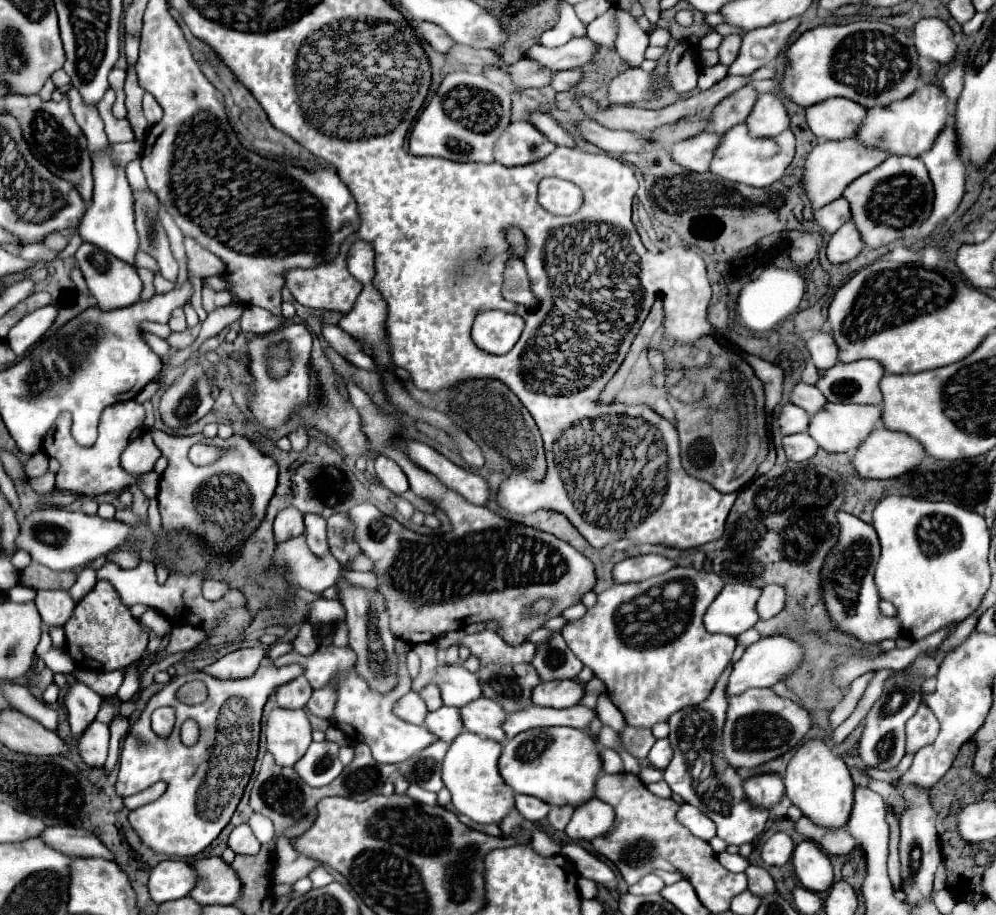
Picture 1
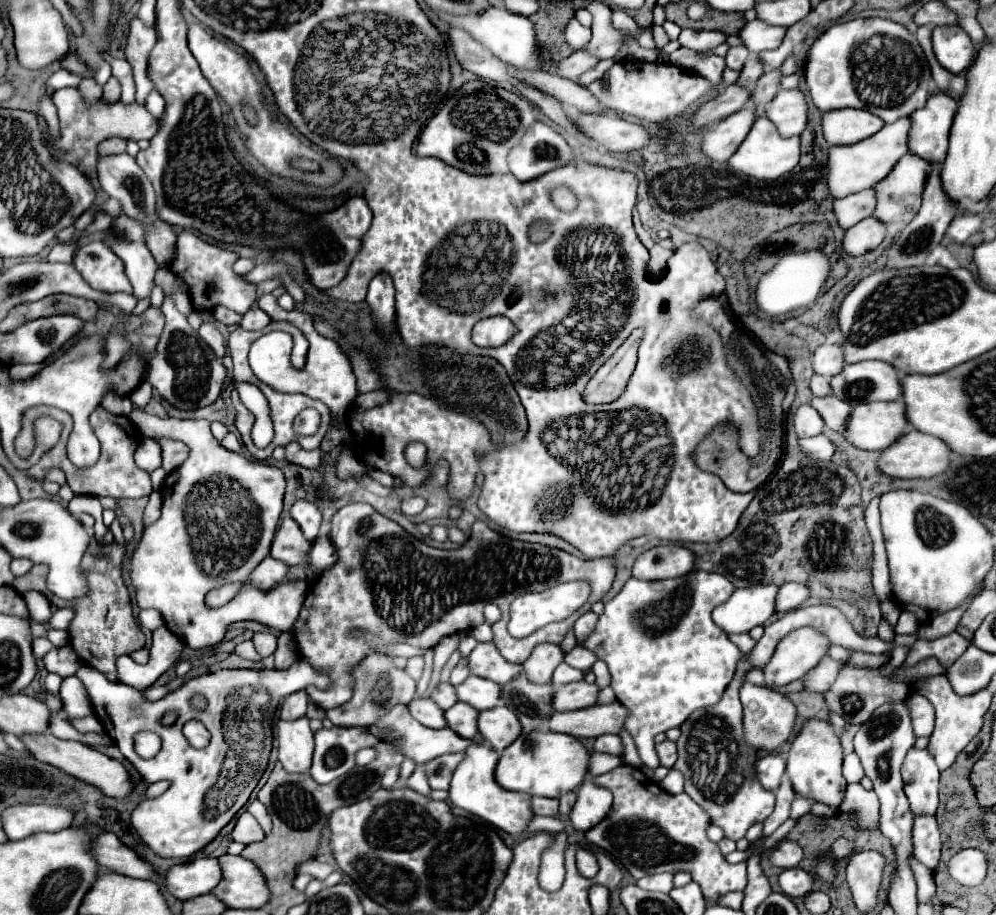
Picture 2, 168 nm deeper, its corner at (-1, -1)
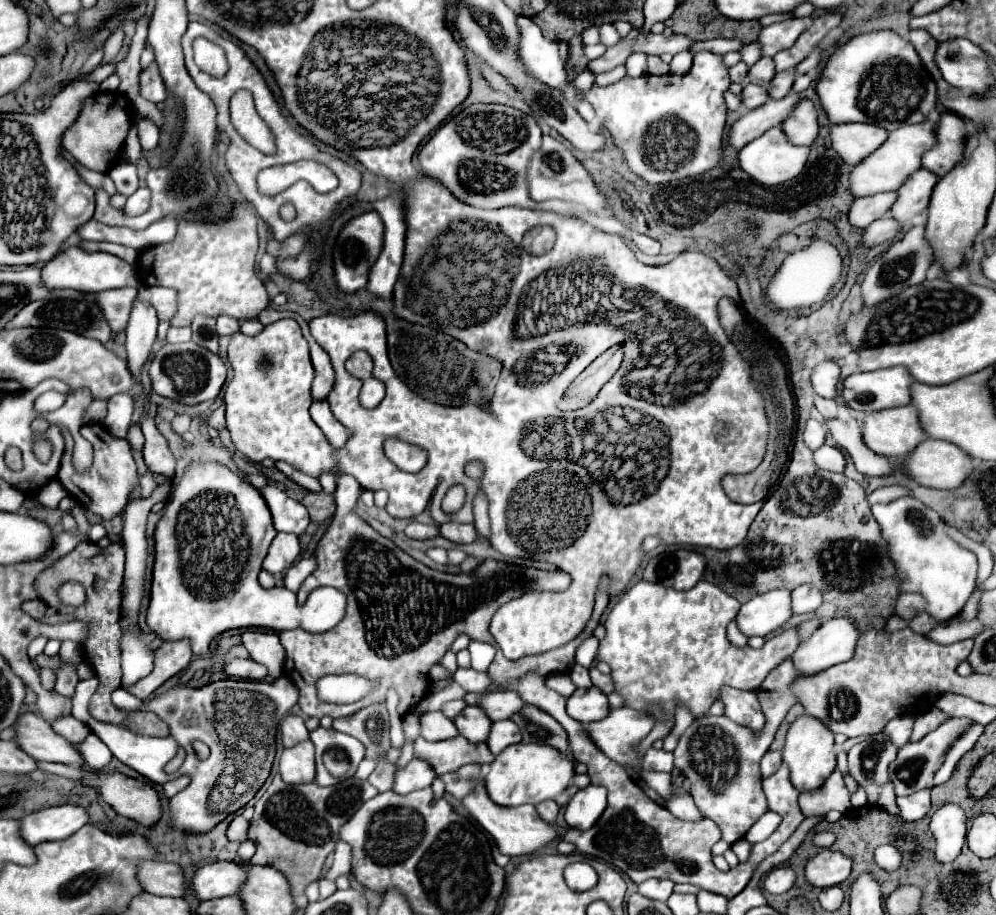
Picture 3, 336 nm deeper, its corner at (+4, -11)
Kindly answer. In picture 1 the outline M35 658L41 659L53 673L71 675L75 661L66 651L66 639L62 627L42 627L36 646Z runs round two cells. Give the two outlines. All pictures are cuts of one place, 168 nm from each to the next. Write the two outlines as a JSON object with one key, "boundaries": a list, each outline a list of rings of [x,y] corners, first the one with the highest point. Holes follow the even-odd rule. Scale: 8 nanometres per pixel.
{"boundaries":[[[[42,627],[42,634],[36,646],[35,658],[41,659],[53,673],[71,675],[75,669],[75,661],[66,649],[58,649],[52,645],[48,627]]],[[[48,627],[52,645],[58,649],[66,649],[66,639],[62,627]]]]}

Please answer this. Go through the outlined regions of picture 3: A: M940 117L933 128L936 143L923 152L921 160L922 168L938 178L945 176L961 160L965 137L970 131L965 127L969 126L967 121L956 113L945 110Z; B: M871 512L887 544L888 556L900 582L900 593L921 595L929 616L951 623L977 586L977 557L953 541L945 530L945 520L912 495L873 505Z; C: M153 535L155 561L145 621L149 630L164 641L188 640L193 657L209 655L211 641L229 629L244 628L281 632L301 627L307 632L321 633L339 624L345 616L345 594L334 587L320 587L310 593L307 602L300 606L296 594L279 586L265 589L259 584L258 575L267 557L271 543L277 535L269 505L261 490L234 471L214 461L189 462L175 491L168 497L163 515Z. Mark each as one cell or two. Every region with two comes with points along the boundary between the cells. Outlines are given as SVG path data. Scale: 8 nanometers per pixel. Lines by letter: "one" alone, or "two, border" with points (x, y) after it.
A: one
B: one
C: one

